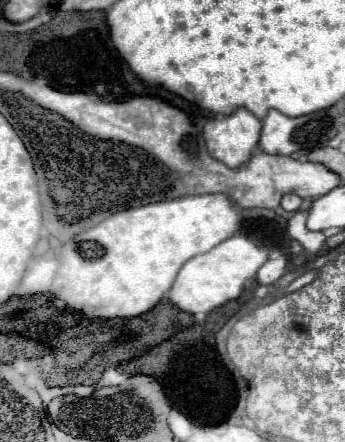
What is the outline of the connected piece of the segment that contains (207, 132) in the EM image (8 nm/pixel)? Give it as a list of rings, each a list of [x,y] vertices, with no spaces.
[[[237,109],[225,119],[211,119],[203,127],[207,151],[229,169],[239,169],[253,157],[261,127],[261,121],[247,109]]]

